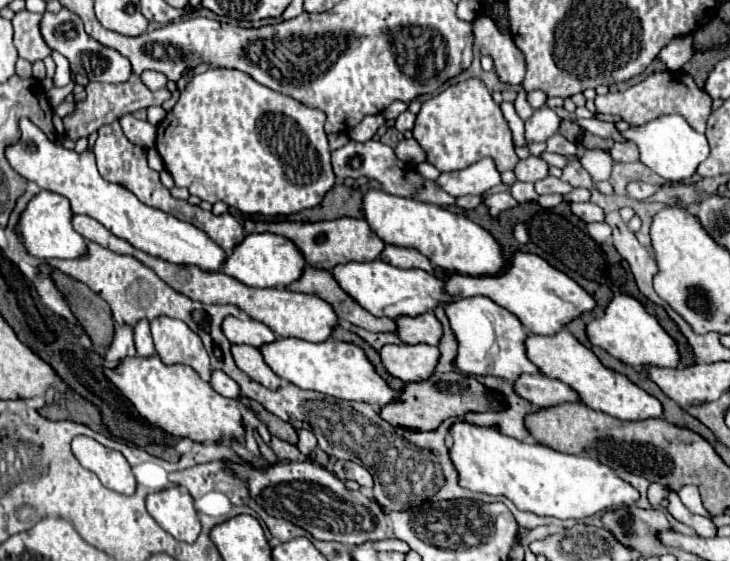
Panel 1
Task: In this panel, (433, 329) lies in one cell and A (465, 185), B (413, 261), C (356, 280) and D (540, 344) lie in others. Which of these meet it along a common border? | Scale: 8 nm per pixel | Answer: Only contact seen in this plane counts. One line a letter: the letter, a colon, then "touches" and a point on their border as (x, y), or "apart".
A: apart
B: apart
C: touches (413, 315)
D: apart

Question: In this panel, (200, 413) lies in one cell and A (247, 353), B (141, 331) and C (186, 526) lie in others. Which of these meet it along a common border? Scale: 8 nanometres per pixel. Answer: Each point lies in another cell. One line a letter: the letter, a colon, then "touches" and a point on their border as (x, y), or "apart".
A: apart
B: touches (145, 357)
C: apart

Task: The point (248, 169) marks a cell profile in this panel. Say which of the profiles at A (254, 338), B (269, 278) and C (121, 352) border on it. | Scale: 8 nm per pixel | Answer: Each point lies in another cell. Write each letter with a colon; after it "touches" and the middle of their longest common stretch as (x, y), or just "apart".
A: apart
B: apart
C: apart

